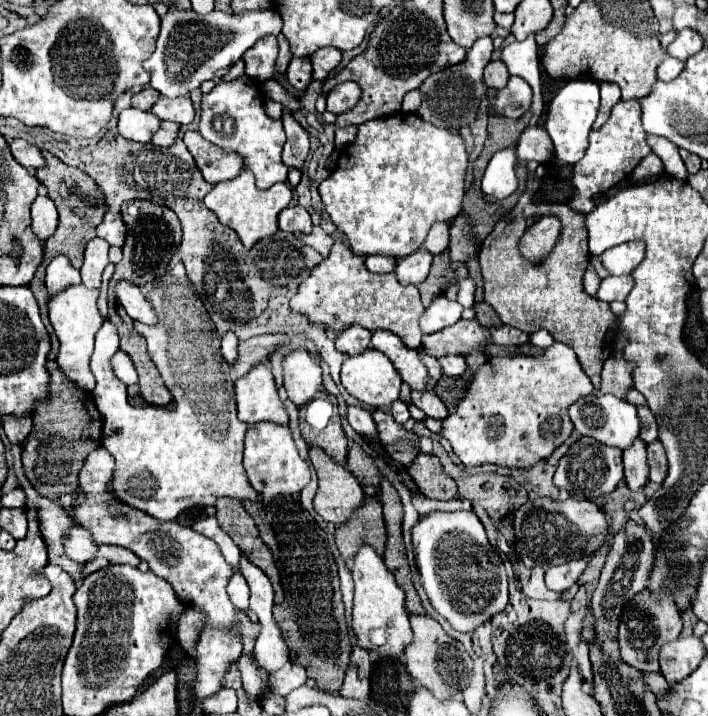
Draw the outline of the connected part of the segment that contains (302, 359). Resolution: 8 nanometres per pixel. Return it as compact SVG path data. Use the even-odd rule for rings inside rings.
M292 351L284 359L284 387L288 399L300 409L324 391L322 369L310 359L308 351Z

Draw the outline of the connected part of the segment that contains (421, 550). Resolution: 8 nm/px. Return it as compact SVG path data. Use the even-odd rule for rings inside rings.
M430 511L412 527L422 587L432 607L458 631L474 631L508 603L506 569L474 511Z

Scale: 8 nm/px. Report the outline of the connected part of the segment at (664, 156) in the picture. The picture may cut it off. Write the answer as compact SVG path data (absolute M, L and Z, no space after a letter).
M648 135L648 145L662 159L666 171L672 177L682 179L682 181L688 179L688 171L686 171L682 159L678 155L678 147L676 145L672 145L670 141L664 141L664 137L652 137L652 135Z

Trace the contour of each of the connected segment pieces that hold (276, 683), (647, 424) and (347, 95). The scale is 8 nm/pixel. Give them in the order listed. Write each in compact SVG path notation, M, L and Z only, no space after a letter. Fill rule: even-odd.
M286 663L282 669L270 673L270 691L286 697L290 691L306 683L306 669L300 663Z
M638 407L638 417L642 421L642 441L644 443L652 443L658 439L658 427L656 427L656 419L652 415L652 411L648 407Z
M340 83L328 93L328 111L334 115L342 115L350 111L360 99L360 85L356 83Z

